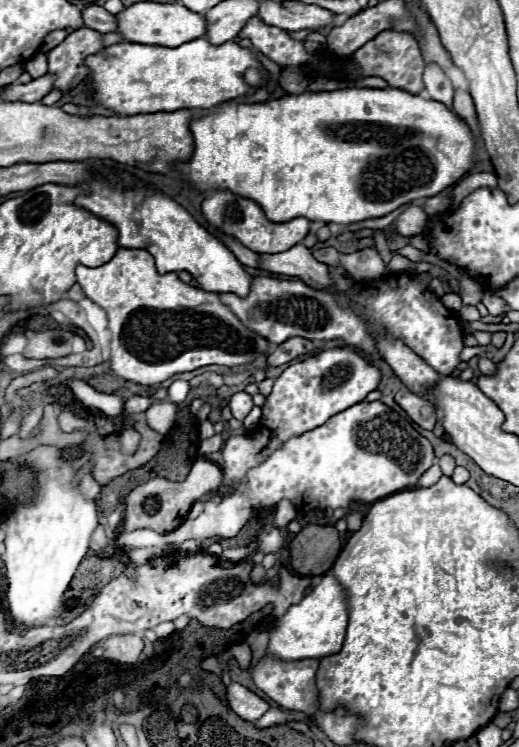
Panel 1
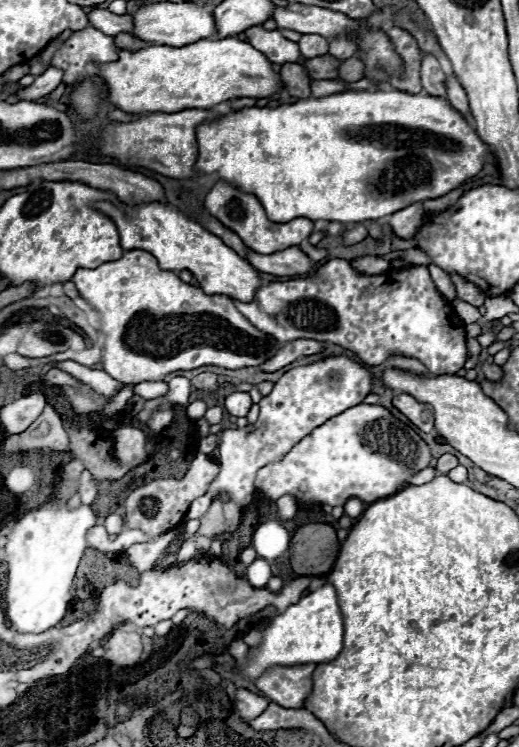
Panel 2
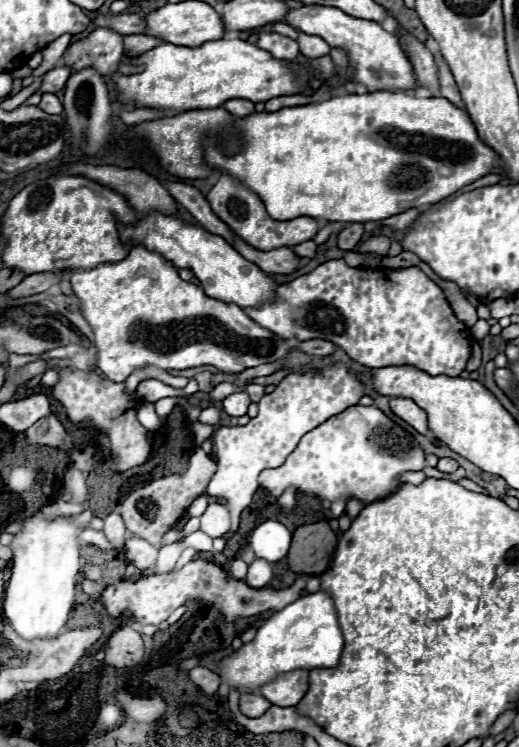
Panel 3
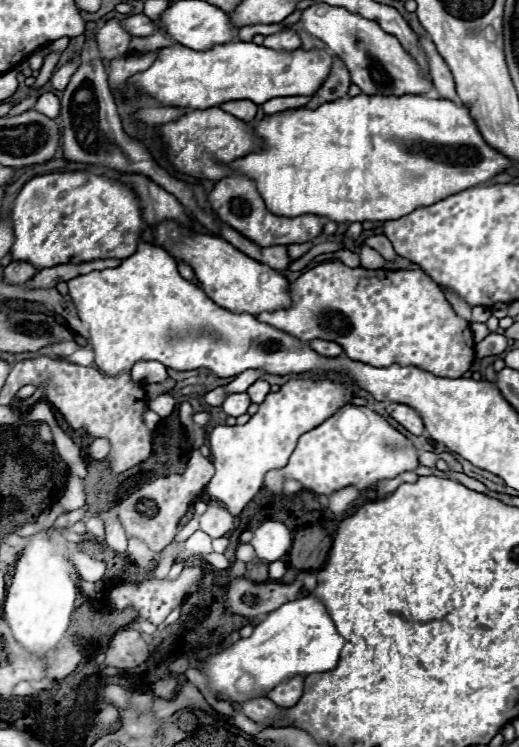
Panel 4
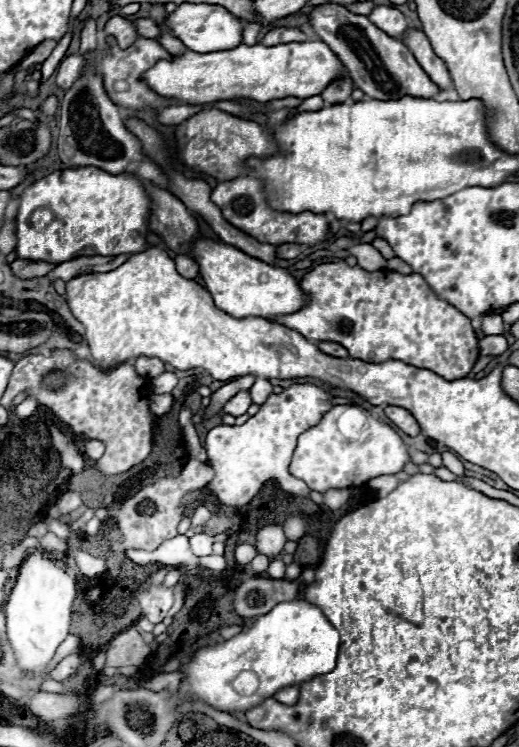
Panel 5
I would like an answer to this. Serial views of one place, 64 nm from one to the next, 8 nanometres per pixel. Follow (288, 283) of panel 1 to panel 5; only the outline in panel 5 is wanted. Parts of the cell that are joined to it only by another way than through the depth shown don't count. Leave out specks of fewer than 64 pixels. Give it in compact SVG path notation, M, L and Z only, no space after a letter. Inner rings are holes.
M340 260L338 264L332 262L316 266L300 280L300 288L306 294L304 306L294 314L276 316L268 320L296 330L306 340L338 342L346 346L352 358L360 358L372 364L382 364L386 360L402 360L410 366L432 370L446 380L464 378L478 358L478 338L474 334L474 328L470 326L470 320L454 306L450 306L446 300L438 298L420 274L404 276L392 270L366 272L360 266L352 268Z

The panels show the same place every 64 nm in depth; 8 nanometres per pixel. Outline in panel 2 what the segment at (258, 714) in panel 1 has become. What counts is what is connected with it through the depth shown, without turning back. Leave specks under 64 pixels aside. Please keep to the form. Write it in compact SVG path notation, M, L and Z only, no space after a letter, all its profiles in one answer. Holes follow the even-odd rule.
M238 688L236 696L234 696L234 708L240 716L260 716L268 708L268 700L260 698L244 688Z

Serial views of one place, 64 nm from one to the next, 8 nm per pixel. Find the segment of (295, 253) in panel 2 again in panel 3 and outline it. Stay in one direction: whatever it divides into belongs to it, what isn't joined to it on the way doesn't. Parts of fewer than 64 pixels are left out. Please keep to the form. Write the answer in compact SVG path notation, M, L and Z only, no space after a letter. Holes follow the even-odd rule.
M236 236L236 250L250 262L254 262L260 270L268 274L292 274L300 268L300 256L294 254L292 248L276 248L270 252L260 252Z

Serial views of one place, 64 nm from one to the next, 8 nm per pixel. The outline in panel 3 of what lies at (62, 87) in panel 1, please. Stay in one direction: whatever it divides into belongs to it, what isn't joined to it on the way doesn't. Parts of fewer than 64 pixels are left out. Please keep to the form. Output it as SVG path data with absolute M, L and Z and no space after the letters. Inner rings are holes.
M96 28L86 38L80 38L66 48L62 64L70 66L72 74L88 66L106 76L112 72L112 66L118 66L122 56L122 34L116 34L108 28Z

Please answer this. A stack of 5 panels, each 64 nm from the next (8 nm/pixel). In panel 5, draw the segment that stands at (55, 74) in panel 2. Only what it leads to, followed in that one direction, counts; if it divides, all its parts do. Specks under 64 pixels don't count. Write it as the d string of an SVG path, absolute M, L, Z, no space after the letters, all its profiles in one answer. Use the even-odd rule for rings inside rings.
M80 54L64 58L62 64L60 64L60 68L58 68L58 74L56 74L56 84L60 88L68 90L80 78L82 68L84 68L84 58Z

